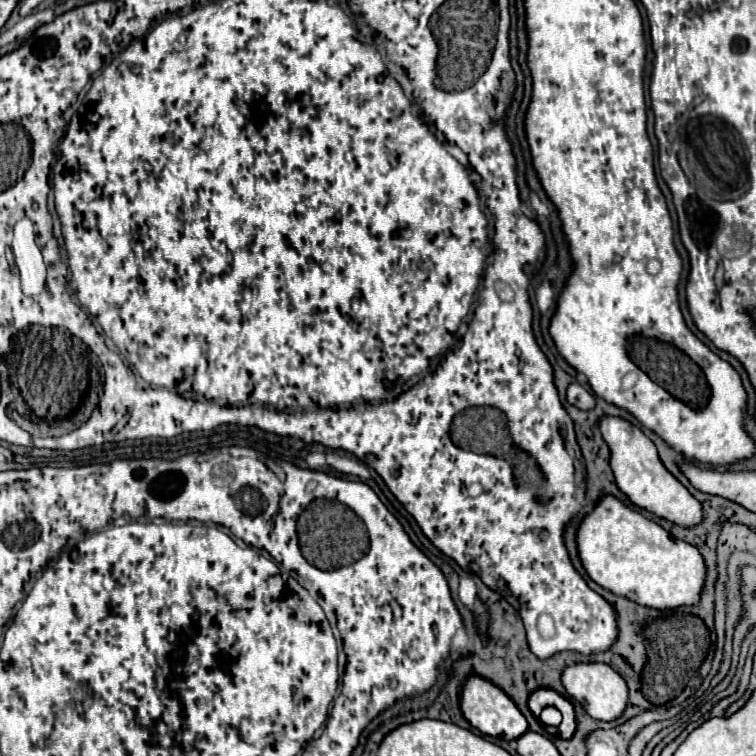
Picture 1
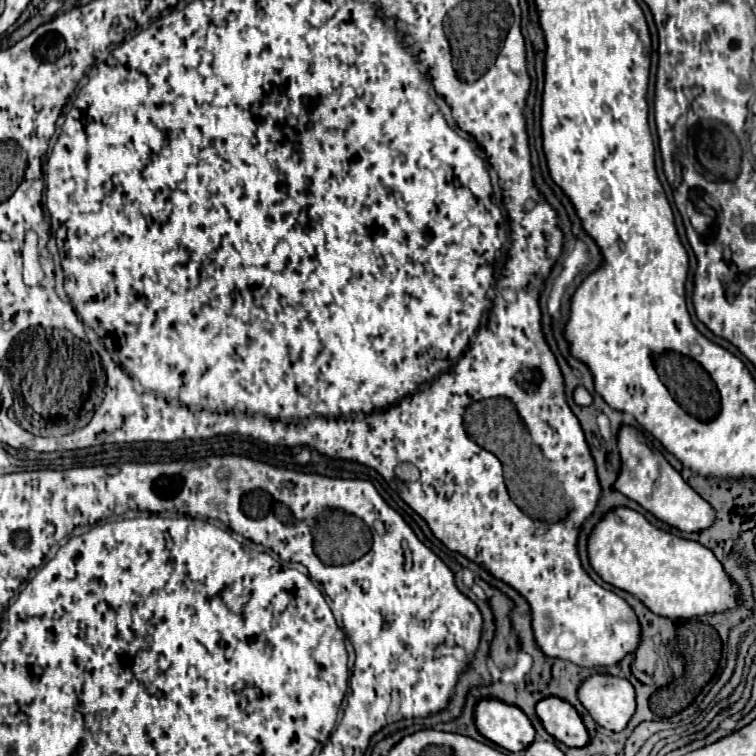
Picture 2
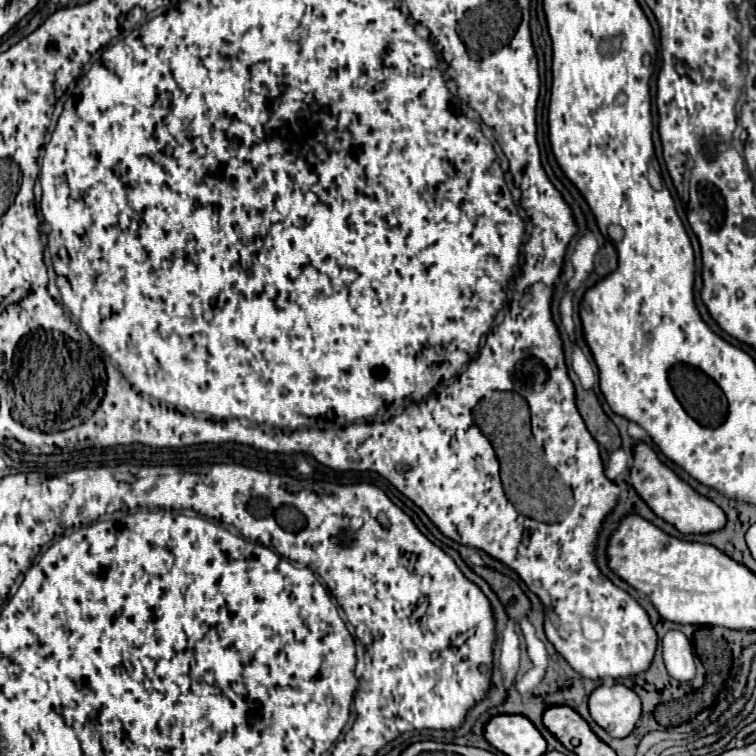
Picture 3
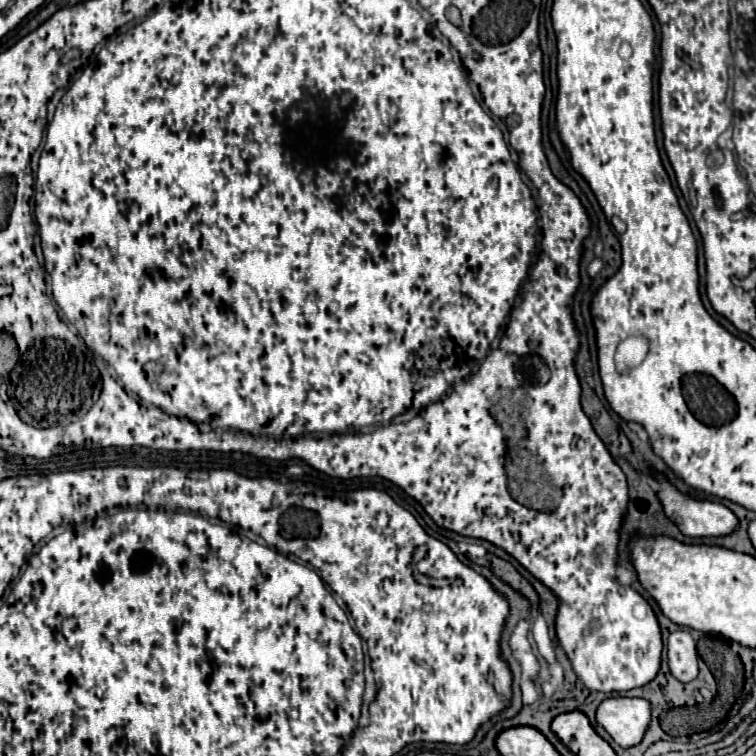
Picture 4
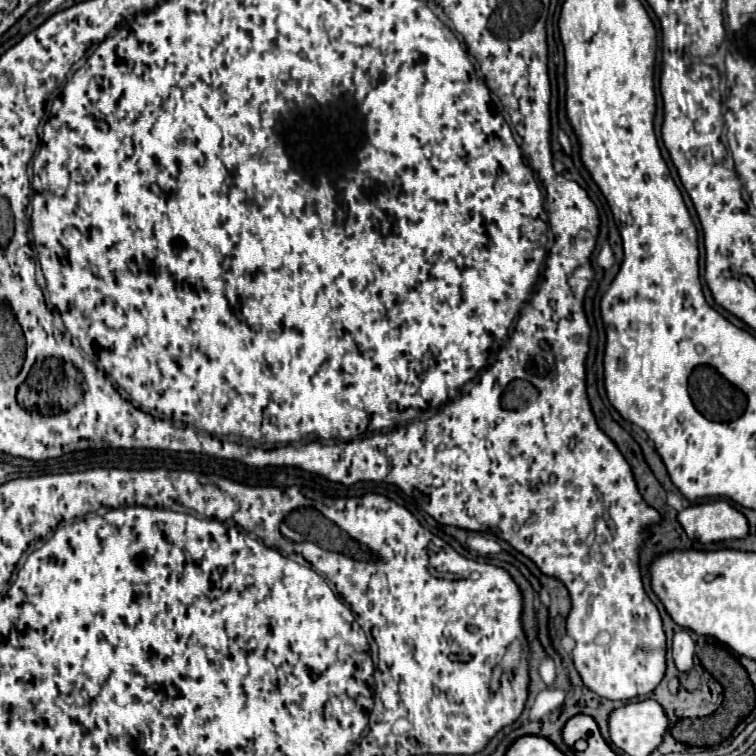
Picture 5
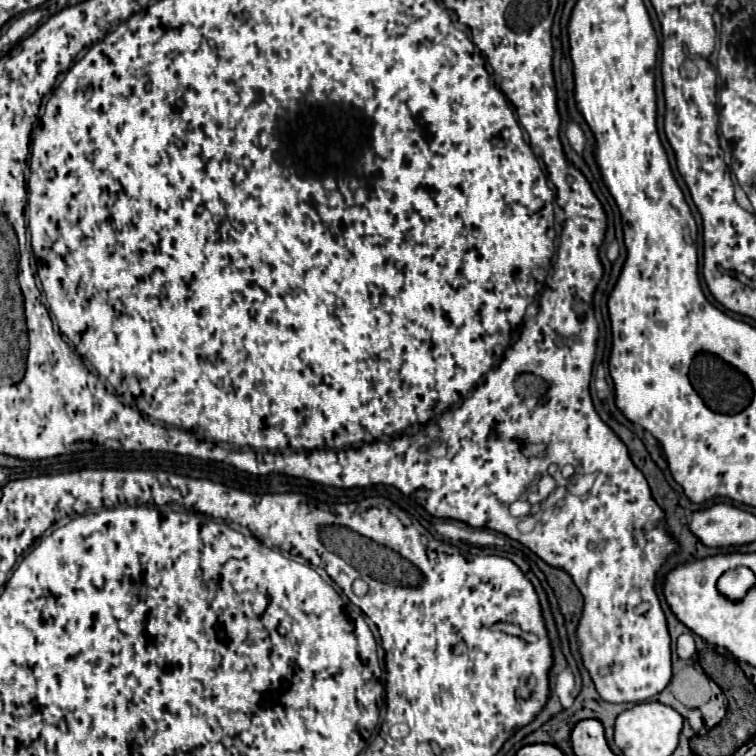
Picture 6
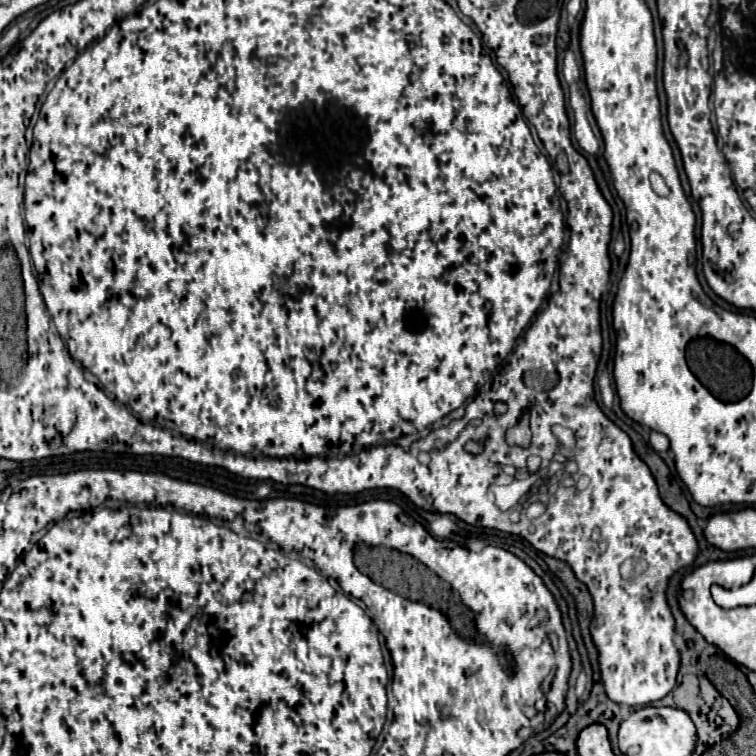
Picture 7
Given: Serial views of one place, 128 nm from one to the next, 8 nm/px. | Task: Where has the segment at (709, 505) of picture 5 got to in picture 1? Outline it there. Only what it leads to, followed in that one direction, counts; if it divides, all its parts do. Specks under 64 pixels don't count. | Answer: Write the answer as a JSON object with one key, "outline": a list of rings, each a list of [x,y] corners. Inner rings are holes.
{"outline":[[[604,416],[600,420],[600,432],[612,452],[610,466],[616,476],[616,486],[630,498],[632,504],[656,514],[658,518],[664,518],[664,520],[674,522],[684,528],[692,528],[692,526],[700,524],[700,520],[704,518],[702,504],[688,492],[686,486],[682,486],[666,470],[666,466],[658,458],[654,442],[650,438],[646,438],[638,426],[626,422],[622,418]]]}

